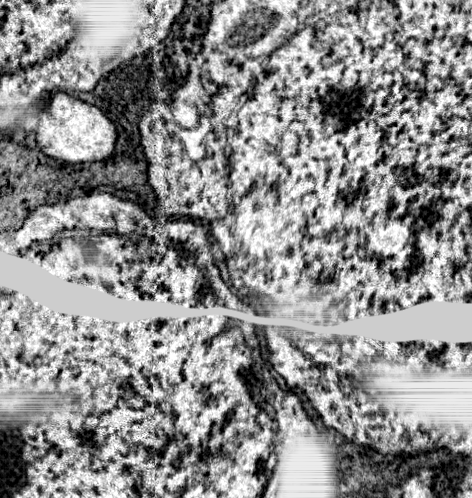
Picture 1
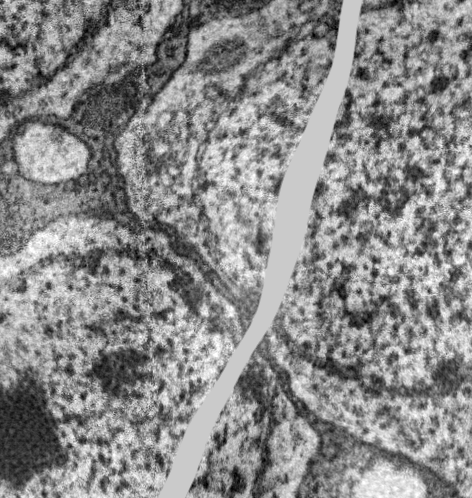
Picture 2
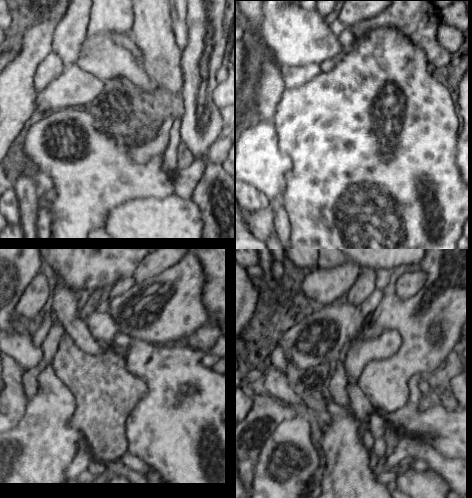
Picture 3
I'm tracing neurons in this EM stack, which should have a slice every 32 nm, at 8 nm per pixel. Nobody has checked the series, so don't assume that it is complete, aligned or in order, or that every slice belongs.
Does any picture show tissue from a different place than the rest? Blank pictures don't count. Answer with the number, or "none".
3

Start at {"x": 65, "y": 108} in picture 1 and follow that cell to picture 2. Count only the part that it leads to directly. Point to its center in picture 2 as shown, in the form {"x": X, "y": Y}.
{"x": 48, "y": 155}

